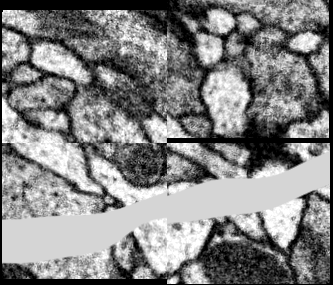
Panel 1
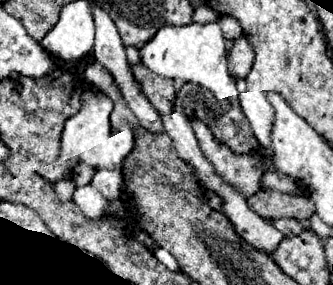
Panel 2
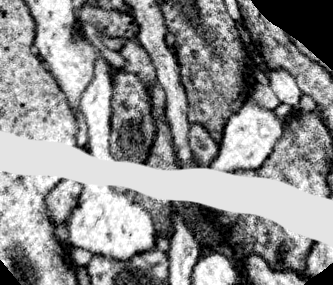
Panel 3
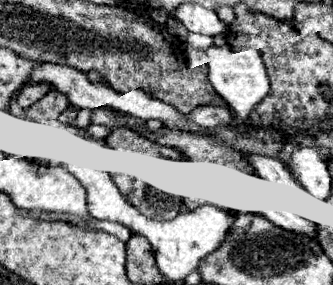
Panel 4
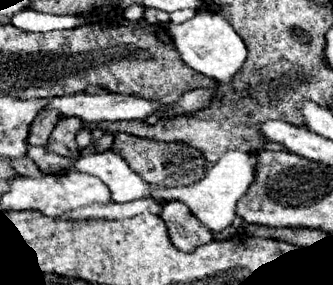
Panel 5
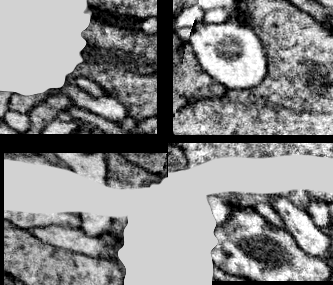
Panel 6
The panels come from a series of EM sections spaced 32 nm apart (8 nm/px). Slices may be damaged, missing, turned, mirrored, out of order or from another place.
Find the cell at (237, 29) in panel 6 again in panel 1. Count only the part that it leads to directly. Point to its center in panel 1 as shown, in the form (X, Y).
(227, 92)

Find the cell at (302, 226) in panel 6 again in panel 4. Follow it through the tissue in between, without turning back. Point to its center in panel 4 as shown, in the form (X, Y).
(273, 172)

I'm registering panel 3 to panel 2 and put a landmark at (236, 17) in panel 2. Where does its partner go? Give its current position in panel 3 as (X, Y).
(51, 240)

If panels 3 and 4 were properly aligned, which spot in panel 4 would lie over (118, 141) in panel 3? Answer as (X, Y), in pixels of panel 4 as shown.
(149, 205)

